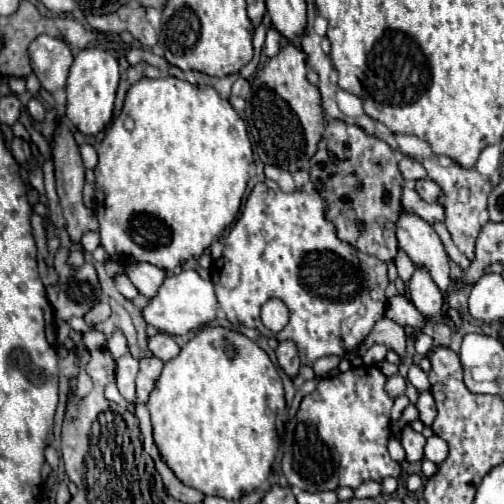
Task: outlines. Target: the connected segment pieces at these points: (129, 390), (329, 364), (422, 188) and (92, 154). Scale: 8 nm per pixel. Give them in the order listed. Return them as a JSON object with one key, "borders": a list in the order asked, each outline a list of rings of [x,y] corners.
{"borders":[[[[129,352],[117,360],[117,370],[115,370],[117,388],[127,402],[135,402],[135,376],[139,370],[137,366],[139,366],[139,360],[133,358]]],[[[331,356],[331,358],[319,358],[319,360],[313,364],[313,370],[315,370],[317,376],[325,376],[331,368],[337,368],[339,362],[341,362],[341,358],[335,358],[335,356]]],[[[425,178],[425,180],[419,180],[415,190],[417,190],[417,194],[419,194],[425,202],[429,202],[429,204],[431,204],[431,202],[437,202],[437,200],[439,200],[439,194],[441,194],[441,188],[439,188],[433,180],[427,180],[427,178]]],[[[81,144],[81,146],[79,146],[79,154],[81,154],[81,158],[83,158],[85,168],[93,170],[93,168],[97,166],[97,152],[95,152],[95,148],[93,148],[91,144]]]]}

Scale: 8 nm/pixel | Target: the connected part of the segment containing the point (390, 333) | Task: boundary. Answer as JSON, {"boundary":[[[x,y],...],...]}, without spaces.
{"boundary":[[[381,318],[381,320],[373,326],[371,334],[363,340],[363,346],[359,346],[359,350],[355,350],[355,354],[345,354],[343,358],[353,360],[353,358],[361,356],[365,350],[369,350],[373,344],[383,344],[383,346],[387,346],[389,350],[397,352],[399,358],[401,358],[401,362],[403,362],[403,360],[405,360],[405,342],[407,342],[405,328],[399,326],[399,324],[395,324],[395,322],[389,320],[389,318]]]}

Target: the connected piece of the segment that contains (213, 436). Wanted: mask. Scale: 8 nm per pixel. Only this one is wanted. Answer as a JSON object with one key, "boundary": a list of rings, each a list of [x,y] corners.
{"boundary":[[[205,326],[205,328],[201,328],[181,348],[179,356],[165,362],[163,372],[157,378],[155,388],[153,388],[153,392],[149,396],[149,402],[147,402],[147,408],[151,412],[151,422],[153,422],[153,438],[155,438],[155,444],[157,444],[159,452],[161,452],[161,458],[165,460],[165,464],[173,470],[173,474],[183,484],[187,484],[191,488],[199,488],[203,494],[231,498],[231,500],[239,500],[243,494],[251,494],[251,490],[257,490],[267,482],[267,476],[271,472],[271,464],[273,464],[275,454],[277,454],[279,440],[277,440],[277,434],[275,434],[275,412],[273,412],[273,408],[277,408],[277,404],[283,400],[283,394],[285,394],[283,392],[283,382],[281,382],[281,376],[279,376],[277,368],[269,360],[267,352],[261,350],[251,338],[247,338],[245,334],[241,334],[237,330],[229,330],[229,328],[223,328],[223,326]]]}

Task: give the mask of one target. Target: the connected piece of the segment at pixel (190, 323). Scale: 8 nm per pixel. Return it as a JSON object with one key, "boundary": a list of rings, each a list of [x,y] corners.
{"boundary":[[[181,270],[179,274],[167,276],[159,294],[147,302],[143,308],[143,318],[147,324],[155,326],[159,332],[165,334],[187,334],[189,330],[197,330],[211,322],[217,312],[217,298],[213,284],[203,280],[195,270]]]}

